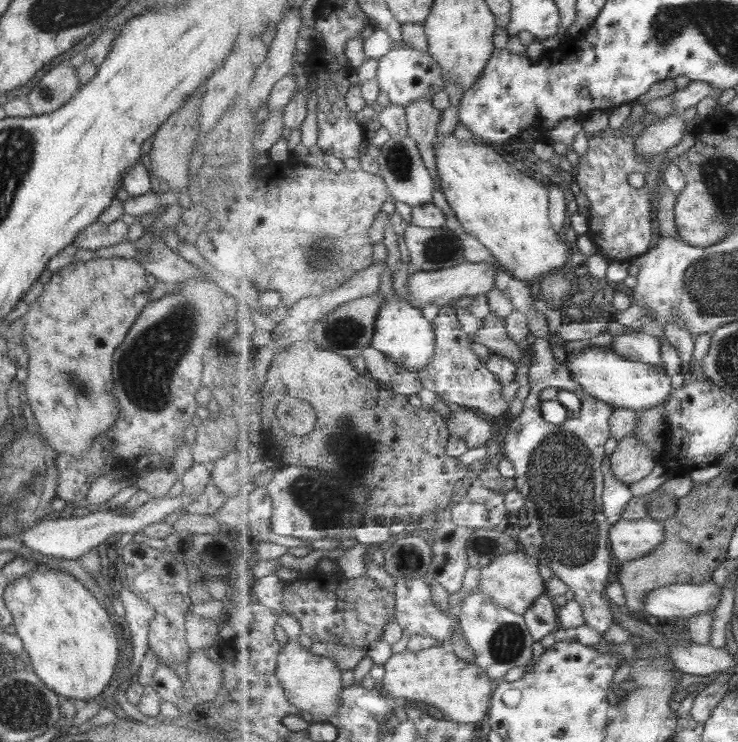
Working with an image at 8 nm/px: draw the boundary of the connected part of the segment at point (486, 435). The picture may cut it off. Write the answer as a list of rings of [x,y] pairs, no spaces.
[[[452,407],[451,412],[451,416],[446,420],[452,432],[451,436],[465,439],[470,448],[485,447],[486,444],[489,444],[494,424],[489,424],[479,414],[475,414],[475,410],[471,408]]]

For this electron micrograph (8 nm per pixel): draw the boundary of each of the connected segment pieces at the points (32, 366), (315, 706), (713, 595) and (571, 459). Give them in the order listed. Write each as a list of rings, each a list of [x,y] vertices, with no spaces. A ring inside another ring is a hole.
[[[98,258],[89,260],[87,262],[72,261],[68,266],[57,270],[51,274],[49,282],[44,284],[43,292],[39,295],[37,300],[27,307],[27,313],[22,317],[24,320],[23,326],[23,342],[28,352],[28,363],[26,370],[28,371],[27,378],[23,383],[23,391],[26,396],[26,403],[31,408],[32,414],[38,424],[40,435],[47,445],[49,445],[57,454],[67,453],[77,460],[81,458],[92,440],[99,434],[104,433],[108,426],[115,422],[118,417],[117,401],[113,399],[113,380],[111,380],[111,356],[114,350],[119,346],[119,342],[123,340],[123,336],[127,334],[137,316],[143,311],[143,308],[150,302],[151,288],[149,288],[145,281],[145,270],[141,267],[139,262],[132,259],[125,258]]]
[[[303,638],[289,643],[284,642],[278,656],[276,675],[291,704],[303,712],[316,716],[317,720],[327,721],[330,716],[338,712],[342,702],[342,694],[346,689],[343,686],[343,671],[335,660],[327,656],[311,654],[307,643]]]
[[[713,581],[707,584],[675,584],[667,585],[663,588],[652,590],[646,596],[646,610],[651,616],[659,620],[672,621],[677,617],[689,618],[693,614],[705,612],[705,610],[715,610],[720,603],[722,587],[717,587]]]
[[[493,266],[495,270],[497,270],[497,277],[495,277],[495,288],[497,290],[503,290],[503,292],[507,292],[509,294],[509,297],[511,298],[511,302],[513,302],[514,310],[517,310],[521,312],[521,314],[527,314],[529,318],[529,330],[531,330],[531,351],[532,351],[532,363],[529,366],[529,385],[530,385],[530,393],[528,394],[528,397],[523,401],[524,409],[522,410],[522,413],[515,418],[515,420],[510,421],[510,423],[504,427],[504,434],[502,435],[503,439],[500,443],[500,450],[505,454],[504,456],[509,460],[514,468],[515,468],[515,476],[513,477],[516,480],[517,490],[521,492],[521,494],[524,494],[526,496],[526,503],[525,506],[520,510],[519,512],[519,524],[520,524],[520,533],[517,536],[519,544],[523,549],[523,552],[527,552],[531,556],[531,558],[537,559],[537,562],[540,564],[543,564],[543,566],[548,566],[550,569],[554,571],[554,573],[562,580],[564,584],[574,593],[574,599],[581,604],[583,607],[583,612],[586,616],[586,624],[589,625],[591,628],[595,629],[601,634],[602,636],[611,628],[611,626],[614,625],[613,622],[615,622],[615,616],[613,616],[612,609],[615,606],[613,601],[611,599],[605,598],[605,590],[607,590],[607,586],[609,586],[609,578],[611,578],[611,572],[614,572],[615,566],[616,566],[616,559],[613,556],[612,550],[610,549],[610,524],[609,519],[607,518],[607,515],[604,513],[604,506],[602,501],[602,496],[604,495],[604,472],[602,471],[604,458],[605,458],[605,444],[607,444],[607,440],[609,440],[610,437],[610,417],[614,414],[614,408],[607,405],[605,402],[599,401],[597,398],[594,398],[593,396],[589,395],[587,393],[587,390],[581,386],[578,382],[575,382],[575,379],[573,377],[573,374],[571,374],[571,371],[569,370],[569,367],[567,364],[559,364],[557,362],[557,358],[555,358],[555,354],[553,354],[553,349],[551,350],[551,344],[549,344],[548,337],[549,333],[549,326],[547,324],[547,320],[545,319],[545,316],[543,314],[539,314],[539,312],[535,311],[533,308],[533,303],[535,302],[535,299],[537,299],[537,295],[534,295],[531,293],[531,290],[529,288],[529,285],[526,282],[523,282],[521,280],[517,280],[515,276],[511,276],[511,274],[507,274],[507,272],[503,271],[502,268],[497,269],[495,266]],[[545,388],[556,388],[557,390],[567,390],[570,392],[577,392],[579,394],[579,398],[583,400],[583,410],[581,410],[581,418],[577,420],[577,422],[565,422],[565,424],[551,424],[550,422],[547,422],[543,418],[543,412],[541,411],[541,392],[545,390]]]

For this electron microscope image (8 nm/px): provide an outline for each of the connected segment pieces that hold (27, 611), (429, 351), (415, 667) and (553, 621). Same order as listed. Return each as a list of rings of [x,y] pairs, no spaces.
[[[44,566],[22,574],[7,584],[2,597],[10,612],[15,634],[22,642],[26,659],[30,662],[32,671],[45,683],[45,686],[55,694],[72,699],[75,703],[100,696],[113,676],[119,649],[116,621],[107,607],[101,606],[101,603],[93,597],[93,593],[75,579],[75,576],[63,569]]]
[[[391,300],[379,311],[372,345],[397,364],[419,373],[430,364],[436,351],[436,335],[432,322],[423,315],[422,309],[411,306],[405,300]]]
[[[439,645],[417,652],[406,648],[400,653],[395,653],[384,666],[386,673],[380,688],[388,696],[404,698],[407,702],[420,702],[426,708],[432,708],[434,713],[439,714],[440,717],[458,723],[478,724],[490,712],[492,695],[497,682],[487,674],[482,666],[463,660],[449,647]]]
[[[543,593],[524,614],[529,630],[537,642],[558,629],[560,622],[558,611],[559,608],[552,598]]]

